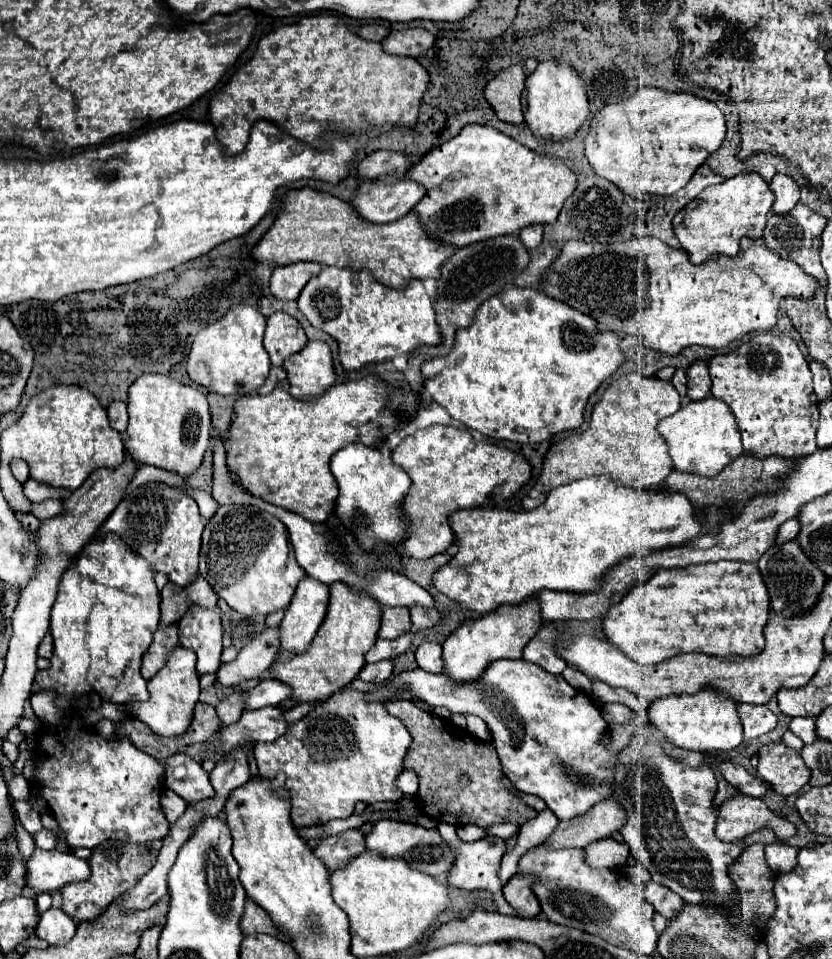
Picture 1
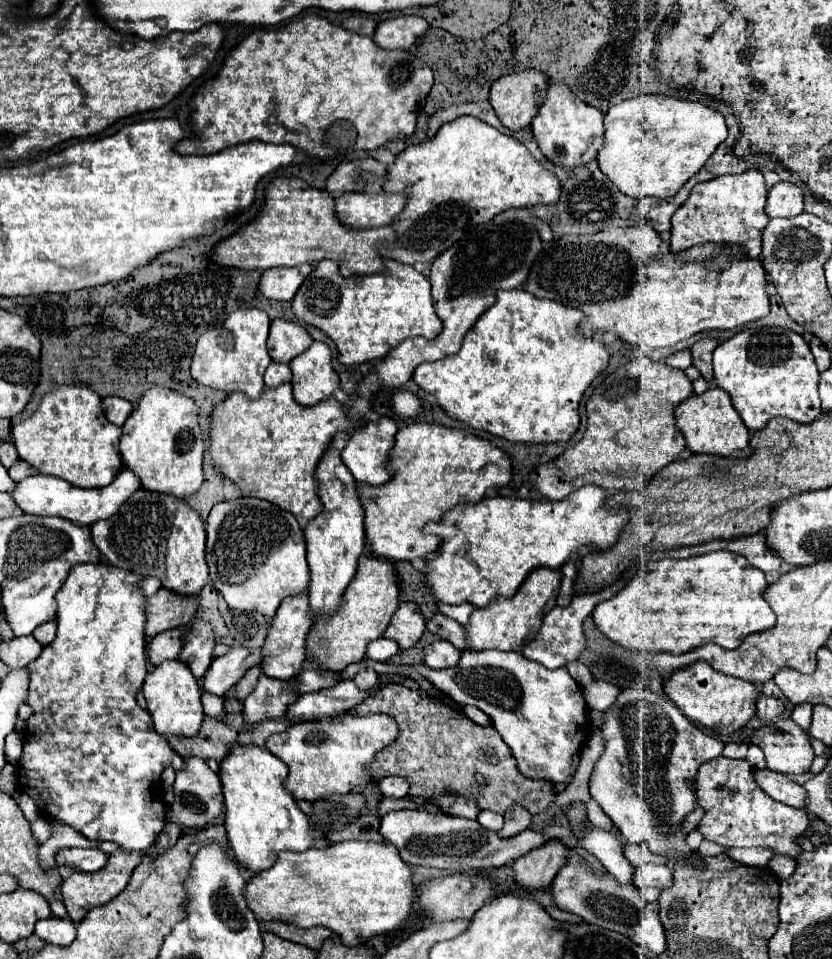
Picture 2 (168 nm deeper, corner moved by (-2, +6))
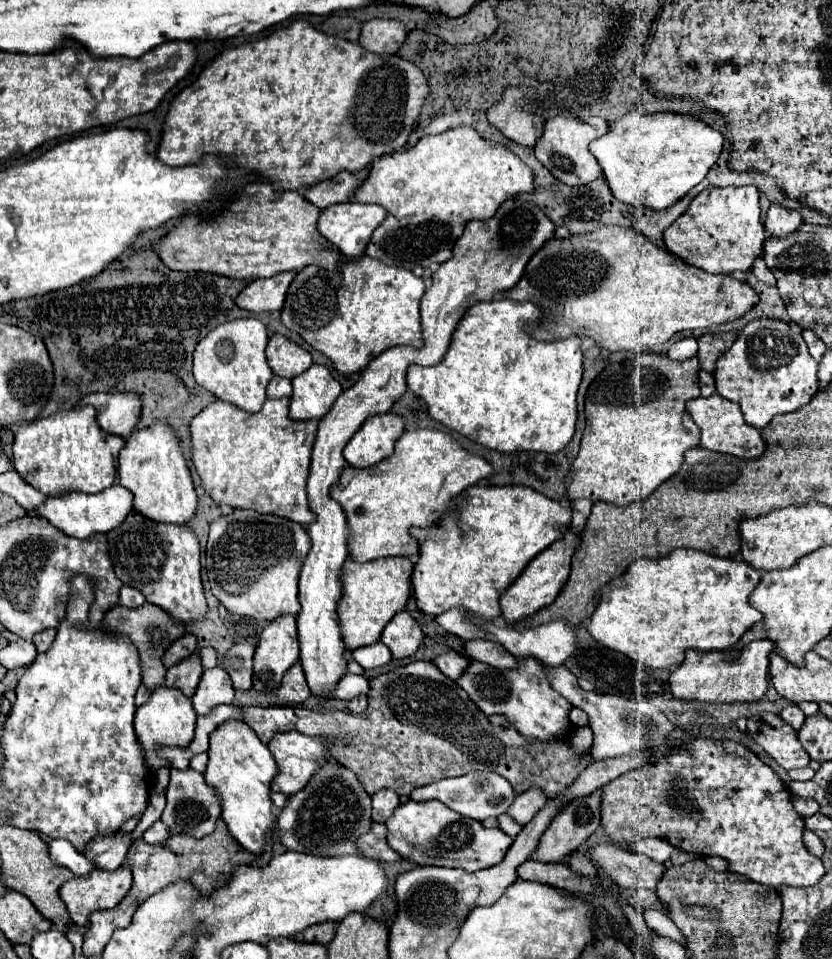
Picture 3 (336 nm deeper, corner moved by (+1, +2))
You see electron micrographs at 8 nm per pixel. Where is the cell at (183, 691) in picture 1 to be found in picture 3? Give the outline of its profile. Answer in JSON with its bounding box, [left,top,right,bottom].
[134,686,196,770]

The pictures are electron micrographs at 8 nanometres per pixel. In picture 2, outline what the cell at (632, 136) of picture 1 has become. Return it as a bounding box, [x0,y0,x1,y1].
[597,94,725,198]

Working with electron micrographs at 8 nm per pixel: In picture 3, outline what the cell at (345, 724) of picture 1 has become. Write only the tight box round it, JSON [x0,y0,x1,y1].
[268,730,332,796]

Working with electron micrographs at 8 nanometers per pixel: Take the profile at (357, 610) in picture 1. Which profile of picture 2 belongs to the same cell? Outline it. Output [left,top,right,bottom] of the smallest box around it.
[307,556,399,672]

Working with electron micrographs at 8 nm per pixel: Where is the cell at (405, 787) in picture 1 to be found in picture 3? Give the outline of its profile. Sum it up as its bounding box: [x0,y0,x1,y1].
[372,790,400,822]

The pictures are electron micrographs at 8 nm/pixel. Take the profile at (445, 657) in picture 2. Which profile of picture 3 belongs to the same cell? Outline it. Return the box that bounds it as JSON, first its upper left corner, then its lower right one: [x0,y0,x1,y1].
[434,650,468,680]

